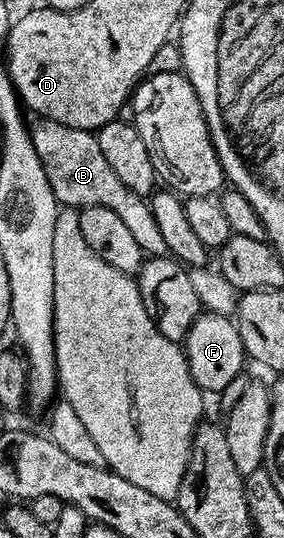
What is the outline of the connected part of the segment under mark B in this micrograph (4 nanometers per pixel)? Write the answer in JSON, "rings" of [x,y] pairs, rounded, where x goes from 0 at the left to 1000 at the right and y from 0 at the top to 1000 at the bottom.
{"rings":[[[137,217],[130,225],[106,234],[113,268],[127,275],[127,290],[141,290],[141,305],[155,305],[155,327],[169,327],[169,342],[183,342],[183,357],[204,377],[232,387],[394,387],[394,394],[437,409],[451,431],[479,439],[504,468],[528,476],[581,474],[577,439],[563,435],[542,407],[532,377],[504,362],[465,357],[465,349],[444,348],[423,327],[394,320],[366,283],[352,283],[342,247],[239,238],[239,230],[211,230],[180,219]]]}

